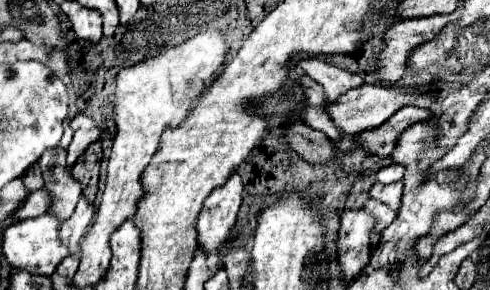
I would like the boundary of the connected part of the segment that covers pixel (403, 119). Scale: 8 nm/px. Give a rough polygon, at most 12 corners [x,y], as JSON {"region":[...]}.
{"region":[[405,106],[377,128],[357,134],[369,154],[389,156],[397,138],[431,110]]}

